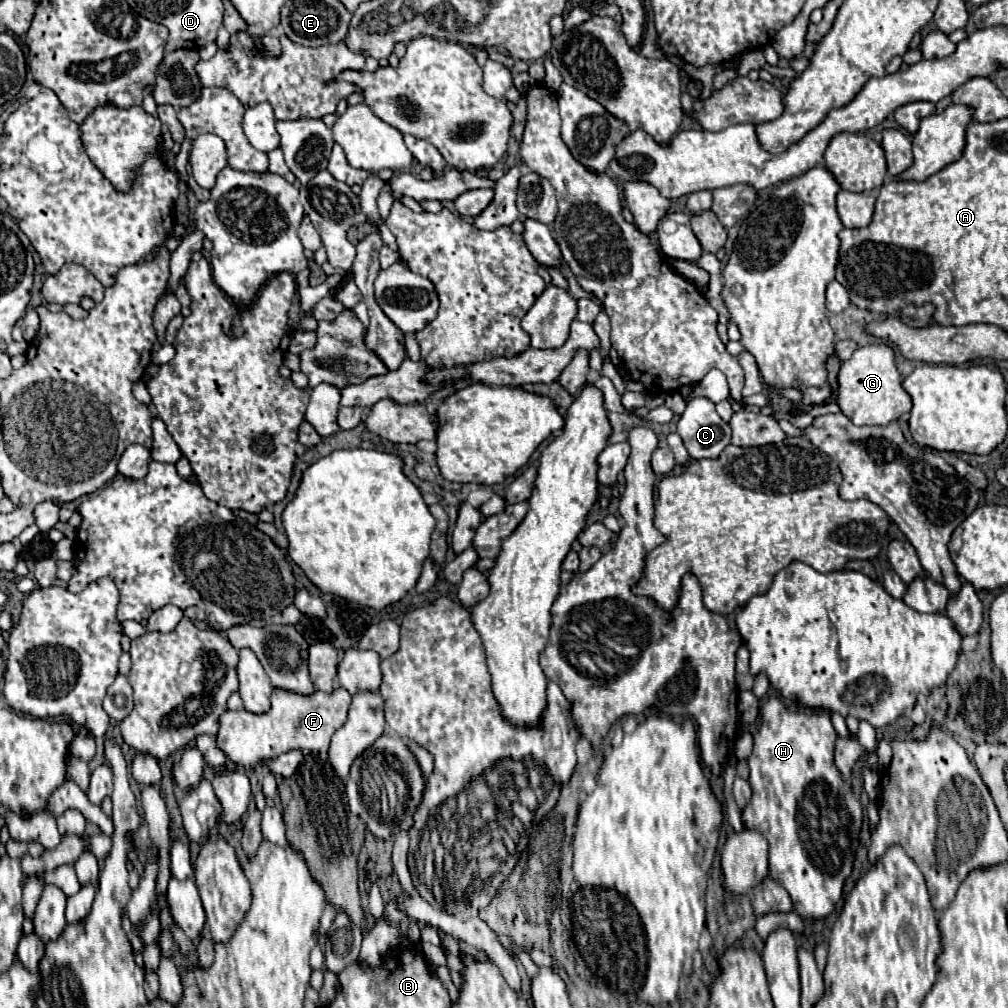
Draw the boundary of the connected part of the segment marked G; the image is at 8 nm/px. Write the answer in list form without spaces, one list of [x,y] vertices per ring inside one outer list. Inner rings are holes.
[[[871,344],[857,348],[853,356],[841,364],[837,376],[837,404],[855,426],[887,426],[911,410],[911,396],[901,388],[901,376],[895,366],[893,350],[887,344]]]

